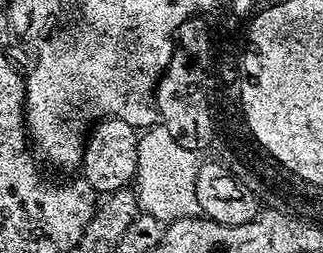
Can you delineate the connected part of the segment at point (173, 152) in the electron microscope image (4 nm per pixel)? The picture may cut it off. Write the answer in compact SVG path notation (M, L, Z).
M154 125L145 130L139 136L137 146L138 169L135 173L134 194L139 210L162 221L161 223L199 216L201 209L195 195L199 162L194 159L192 151L178 145L162 125Z

